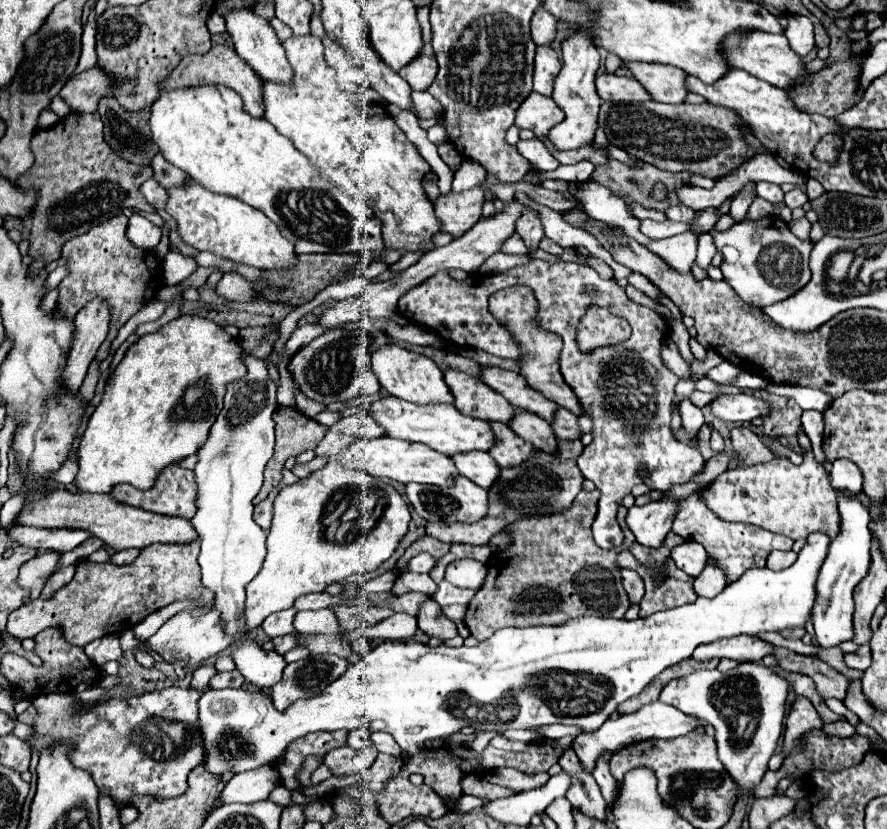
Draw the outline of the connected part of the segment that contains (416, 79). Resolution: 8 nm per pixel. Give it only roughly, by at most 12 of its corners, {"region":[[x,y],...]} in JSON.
{"region":[[431,44],[399,72],[413,90],[431,86],[437,60]]}

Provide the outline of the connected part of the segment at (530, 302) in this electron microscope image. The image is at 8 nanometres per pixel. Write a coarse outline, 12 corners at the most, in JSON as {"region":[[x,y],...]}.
{"region":[[503,288],[489,308],[517,336],[521,374],[575,416],[581,402],[559,372],[563,340],[535,322],[533,292]]}

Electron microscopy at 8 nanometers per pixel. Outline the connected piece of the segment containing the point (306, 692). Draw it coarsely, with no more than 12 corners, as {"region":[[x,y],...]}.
{"region":[[333,654],[287,664],[269,696],[279,712],[347,670]]}

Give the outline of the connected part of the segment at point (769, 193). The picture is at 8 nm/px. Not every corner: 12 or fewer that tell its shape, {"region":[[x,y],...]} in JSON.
{"region":[[759,182],[757,192],[771,204],[783,200],[783,190],[777,184]]}

